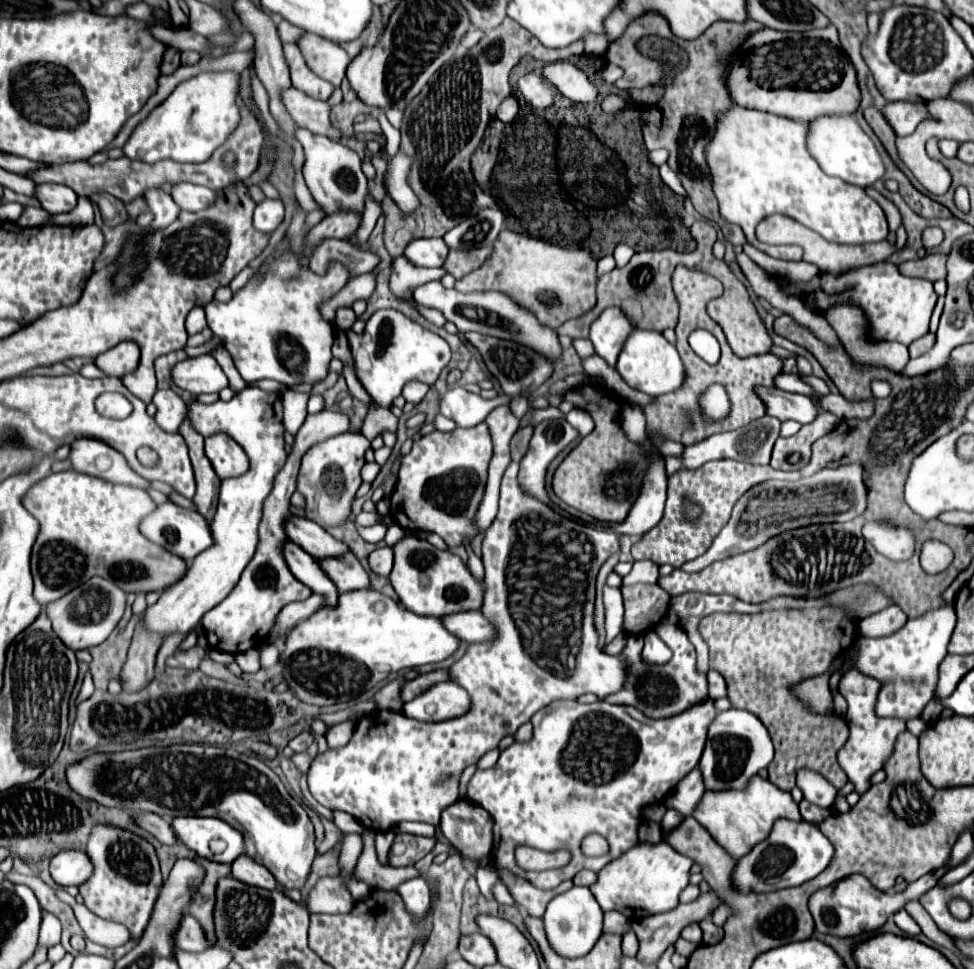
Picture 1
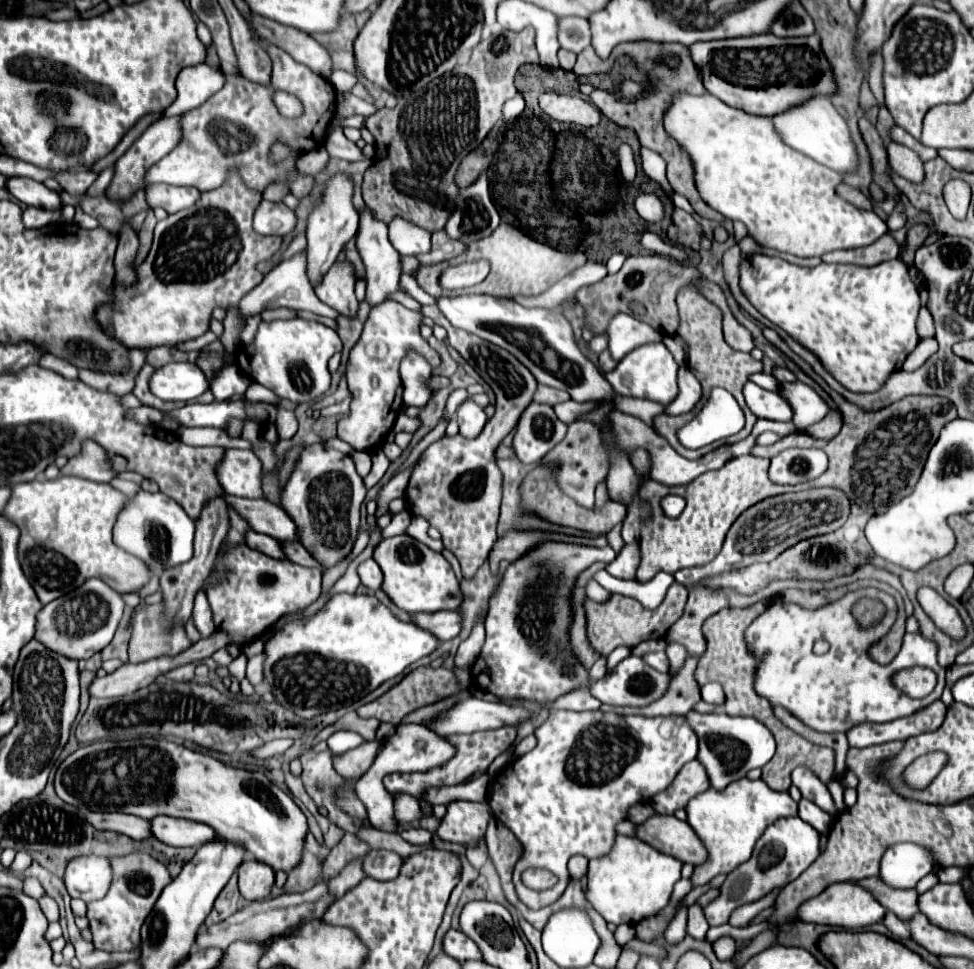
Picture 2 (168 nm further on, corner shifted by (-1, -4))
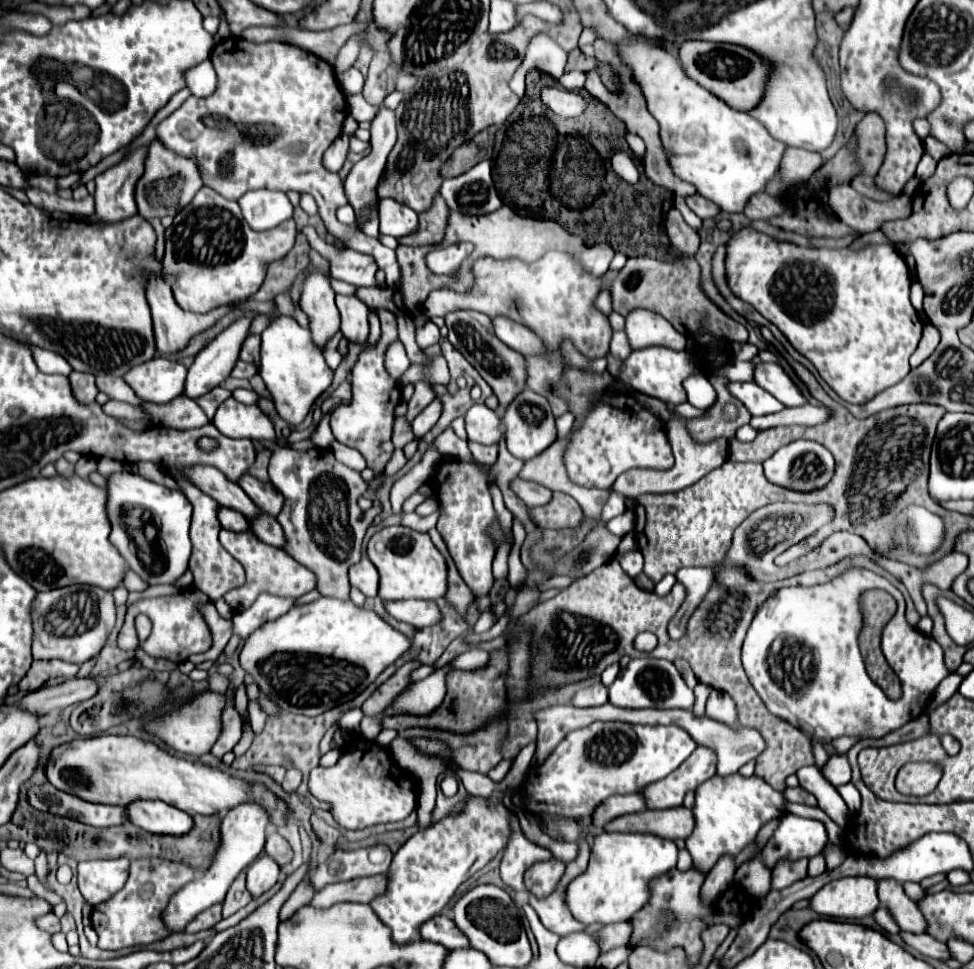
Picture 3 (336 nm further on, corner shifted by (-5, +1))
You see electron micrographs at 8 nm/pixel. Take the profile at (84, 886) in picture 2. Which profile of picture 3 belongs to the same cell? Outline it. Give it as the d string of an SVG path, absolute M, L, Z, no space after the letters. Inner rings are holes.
M128 859L80 861L78 887L90 905L98 905L124 887L128 873L130 873Z

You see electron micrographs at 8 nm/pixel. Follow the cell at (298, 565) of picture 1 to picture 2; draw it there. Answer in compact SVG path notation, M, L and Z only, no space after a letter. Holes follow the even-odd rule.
M248 532L246 534L246 544L250 548L256 548L260 552L264 552L266 556L272 556L276 560L286 560L286 556L282 556L282 546L278 540L274 540L272 536L266 536L266 534L258 534L258 532Z

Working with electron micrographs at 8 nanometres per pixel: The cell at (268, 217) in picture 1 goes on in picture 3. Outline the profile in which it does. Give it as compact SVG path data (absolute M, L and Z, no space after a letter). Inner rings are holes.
M256 189L238 199L242 217L254 231L266 231L292 217L292 205L286 193Z

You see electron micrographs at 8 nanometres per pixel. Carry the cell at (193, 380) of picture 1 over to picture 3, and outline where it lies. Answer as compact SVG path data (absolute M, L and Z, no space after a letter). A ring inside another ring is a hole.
M156 357L132 367L122 379L132 387L136 397L148 403L168 403L182 395L186 373L188 369L182 363Z

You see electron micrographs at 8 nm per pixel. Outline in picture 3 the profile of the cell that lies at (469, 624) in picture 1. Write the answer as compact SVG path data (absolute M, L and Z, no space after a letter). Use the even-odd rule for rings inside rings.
M386 601L384 607L388 615L414 625L416 629L436 625L440 621L440 611L432 601Z

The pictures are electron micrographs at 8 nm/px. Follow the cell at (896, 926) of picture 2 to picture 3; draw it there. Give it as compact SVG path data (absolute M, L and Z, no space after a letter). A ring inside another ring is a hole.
M878 907L878 911L874 911L874 921L876 921L884 931L888 931L888 933L898 933L898 931L900 931L898 925L894 923L894 919L890 917L890 913L888 913L886 907Z

